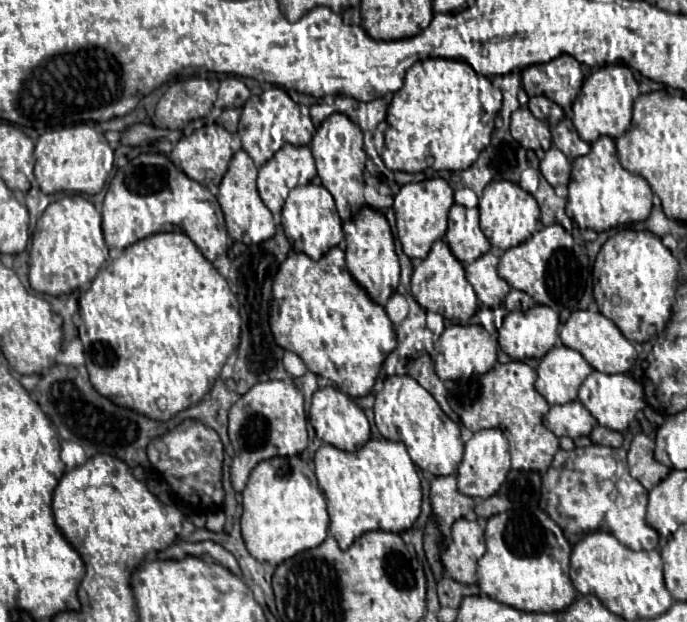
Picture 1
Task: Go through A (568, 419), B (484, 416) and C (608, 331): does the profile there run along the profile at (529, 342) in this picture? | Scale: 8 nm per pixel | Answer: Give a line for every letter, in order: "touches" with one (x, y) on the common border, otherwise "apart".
A: apart
B: touches (519, 360)
C: touches (558, 334)

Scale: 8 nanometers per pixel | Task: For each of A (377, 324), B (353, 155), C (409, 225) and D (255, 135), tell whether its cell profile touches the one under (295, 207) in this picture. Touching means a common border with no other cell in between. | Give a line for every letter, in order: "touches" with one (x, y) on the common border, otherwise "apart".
A: touches (321, 257)
B: touches (334, 202)
C: apart
D: apart

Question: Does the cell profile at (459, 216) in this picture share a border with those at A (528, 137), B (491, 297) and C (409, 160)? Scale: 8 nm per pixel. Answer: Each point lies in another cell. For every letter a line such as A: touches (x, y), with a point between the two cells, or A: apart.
A: apart
B: touches (477, 259)
C: apart

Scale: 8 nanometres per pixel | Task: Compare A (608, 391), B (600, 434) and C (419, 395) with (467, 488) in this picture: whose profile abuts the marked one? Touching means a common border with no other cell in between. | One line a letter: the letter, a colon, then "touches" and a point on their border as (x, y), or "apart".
A: apart
B: apart
C: touches (461, 459)

